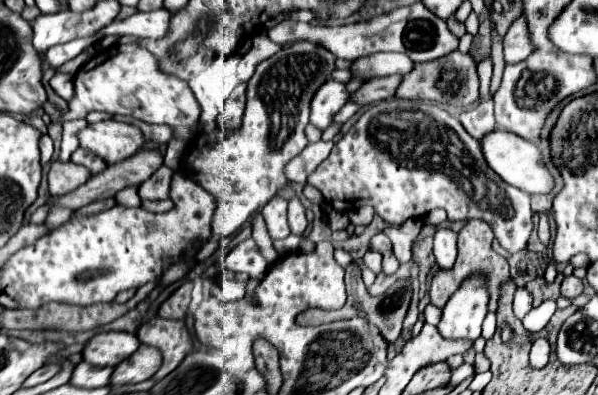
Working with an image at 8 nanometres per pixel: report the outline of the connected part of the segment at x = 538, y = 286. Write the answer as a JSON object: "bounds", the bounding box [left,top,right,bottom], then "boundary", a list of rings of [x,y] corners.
{"bounds":[527,273,563,303],"boundary":[[[559,273],[557,279],[553,283],[547,283],[543,277],[537,277],[533,279],[531,283],[527,283],[527,291],[533,295],[533,303],[543,303],[545,299],[557,299],[561,293],[559,293],[559,285],[563,281],[563,275]]]}

